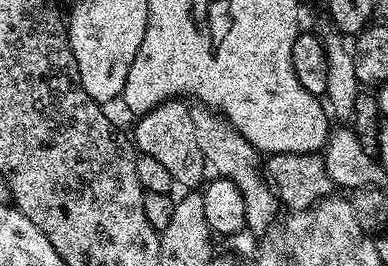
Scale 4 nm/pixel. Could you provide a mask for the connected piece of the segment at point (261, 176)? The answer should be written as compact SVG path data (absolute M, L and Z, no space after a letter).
M195 106L191 108L191 117L193 130L197 130L197 143L201 146L201 154L206 158L210 171L215 176L224 176L237 186L237 190L241 190L241 198L245 198L247 228L260 234L266 233L276 223L281 203L261 167L260 153L218 112L206 106Z

